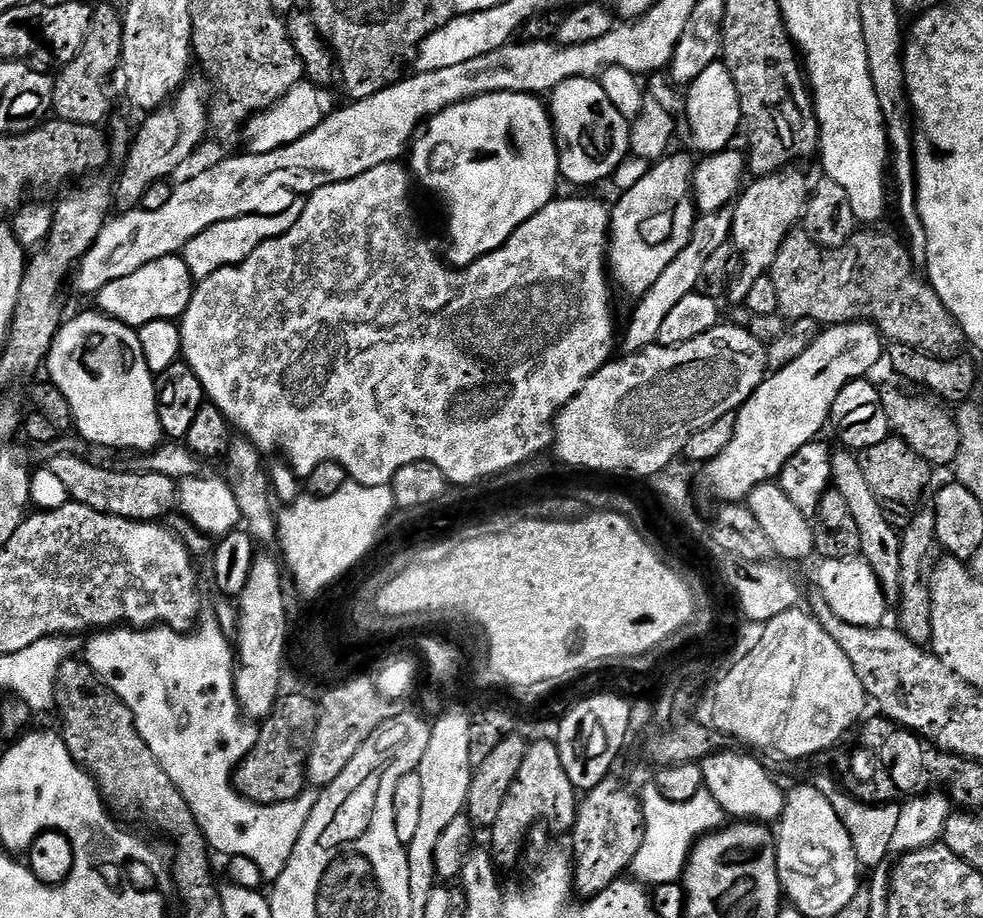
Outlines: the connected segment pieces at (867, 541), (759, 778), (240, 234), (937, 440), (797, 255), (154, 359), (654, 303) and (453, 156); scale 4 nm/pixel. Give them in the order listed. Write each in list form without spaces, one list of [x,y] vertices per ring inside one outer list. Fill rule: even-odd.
[[[843,446],[837,449],[832,452],[832,484],[835,491],[840,492],[842,498],[846,498],[850,514],[854,514],[854,522],[858,526],[860,539],[860,556],[874,570],[874,575],[878,578],[889,605],[899,605],[902,594],[901,533],[891,524],[893,521],[878,502],[878,498],[874,498],[874,490],[870,490],[870,485],[866,482],[866,474],[862,474],[859,455]]]
[[[717,750],[712,755],[706,757],[700,764],[700,769],[704,775],[704,786],[722,806],[725,817],[735,818],[740,822],[776,822],[779,821],[784,812],[784,802],[786,799],[785,789],[780,789],[772,781],[772,776],[755,760],[752,756],[743,756],[740,752],[723,752]]]
[[[303,199],[293,200],[296,201],[289,208],[284,208],[281,212],[274,213],[273,216],[257,214],[242,218],[230,218],[230,222],[218,222],[214,226],[210,226],[210,230],[202,230],[202,234],[190,238],[182,255],[188,263],[188,269],[192,272],[193,281],[205,280],[218,270],[229,268],[232,264],[241,264],[243,260],[250,258],[250,254],[254,254],[254,250],[258,250],[258,246],[262,246],[262,242],[286,234],[286,230],[290,230],[290,226],[294,226],[294,222],[298,222],[298,218],[302,218],[304,209]]]
[[[883,384],[879,385],[880,397],[882,398],[882,410],[886,410],[888,427],[899,439],[905,440],[927,464],[940,468],[955,465],[958,458],[958,426],[956,417],[947,407],[941,406],[935,399],[919,400],[908,392],[899,388],[901,385]]]
[[[793,230],[785,238],[778,250],[777,258],[773,262],[770,271],[774,287],[778,289],[778,306],[779,314],[785,321],[791,322],[798,318],[814,318],[822,326],[831,326],[846,323],[858,323],[860,321],[868,321],[875,325],[877,331],[883,336],[885,341],[893,344],[905,344],[906,346],[914,346],[914,350],[922,350],[926,354],[930,354],[934,358],[942,358],[943,360],[955,360],[961,355],[960,352],[966,348],[966,337],[962,326],[954,318],[951,307],[944,303],[944,297],[935,287],[931,288],[922,277],[916,273],[918,268],[917,261],[913,260],[911,252],[908,251],[907,243],[895,240],[892,236],[887,236],[884,232],[876,232],[880,230],[858,230],[848,239],[845,244],[837,248],[824,248],[818,242],[814,242],[809,238],[808,233],[803,230]]]
[[[99,310],[93,312],[84,312],[81,316],[76,316],[73,320],[65,319],[60,326],[60,332],[54,338],[51,350],[48,351],[48,359],[46,361],[46,372],[48,368],[47,379],[54,386],[58,386],[58,390],[62,390],[62,398],[66,398],[66,402],[70,402],[70,410],[72,411],[72,423],[75,431],[80,431],[80,436],[88,444],[97,444],[100,448],[113,448],[116,452],[140,452],[139,454],[147,454],[156,451],[162,443],[162,433],[160,431],[160,423],[158,422],[158,410],[156,409],[156,376],[165,372],[170,366],[174,366],[180,359],[182,353],[180,350],[180,326],[175,320],[155,320],[154,322],[146,322],[146,326],[142,326],[138,331],[134,328],[127,328],[122,322],[111,320]]]
[[[731,211],[706,212],[697,219],[686,250],[682,250],[682,254],[678,254],[678,258],[674,258],[674,262],[670,262],[670,266],[662,270],[658,282],[654,282],[654,286],[650,286],[650,290],[646,290],[646,294],[635,301],[636,309],[628,320],[628,329],[625,332],[623,329],[622,332],[622,348],[624,344],[625,353],[640,352],[644,348],[653,347],[659,341],[663,320],[669,316],[670,310],[674,310],[674,306],[678,306],[678,302],[682,302],[682,298],[701,287],[700,279],[703,278],[708,263],[715,258],[716,251],[724,243],[729,243],[731,234]]]
[[[488,93],[442,110],[427,121],[426,127],[415,137],[410,148],[410,172],[419,187],[421,184],[444,203],[444,212],[448,215],[446,260],[451,267],[468,268],[478,262],[478,258],[498,250],[518,226],[557,199],[556,183],[562,180],[560,149],[556,146],[552,117],[542,101],[539,95],[530,93]]]

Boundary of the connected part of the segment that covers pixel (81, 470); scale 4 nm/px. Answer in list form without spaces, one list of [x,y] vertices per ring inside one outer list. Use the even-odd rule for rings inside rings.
[[[68,450],[51,457],[46,467],[66,486],[69,497],[77,504],[85,504],[102,514],[110,514],[127,520],[160,522],[171,508],[177,507],[177,481],[166,474],[137,472],[115,472],[112,468],[99,468],[80,456],[71,456]]]

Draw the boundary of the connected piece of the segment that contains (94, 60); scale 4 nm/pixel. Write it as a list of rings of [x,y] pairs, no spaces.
[[[96,4],[90,30],[82,42],[82,50],[69,64],[59,69],[52,85],[52,107],[57,120],[75,124],[103,125],[108,116],[108,79],[121,67],[124,18],[121,9],[112,4]]]

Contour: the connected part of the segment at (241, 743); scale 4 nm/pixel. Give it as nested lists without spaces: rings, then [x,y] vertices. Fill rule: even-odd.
[[[205,611],[198,621],[198,627],[187,634],[176,632],[172,628],[165,628],[163,626],[153,626],[143,630],[137,630],[131,626],[113,626],[107,630],[100,630],[95,634],[89,635],[87,640],[88,645],[85,648],[83,645],[82,648],[82,659],[84,663],[90,665],[94,670],[94,674],[98,674],[101,682],[130,710],[130,714],[134,718],[134,726],[138,726],[138,734],[142,734],[142,742],[146,742],[146,746],[150,746],[154,758],[158,758],[158,762],[164,767],[166,774],[170,774],[170,782],[174,782],[174,786],[178,786],[182,798],[189,804],[190,810],[193,811],[194,818],[197,820],[202,834],[208,840],[211,851],[216,854],[221,852],[225,858],[231,858],[233,856],[248,858],[254,862],[255,866],[258,866],[258,870],[261,871],[265,881],[276,881],[282,874],[282,870],[286,870],[286,862],[290,862],[290,854],[294,854],[294,846],[298,846],[298,838],[302,838],[302,830],[306,826],[306,822],[316,805],[317,793],[312,790],[305,790],[301,796],[294,798],[290,802],[282,802],[281,804],[256,804],[253,800],[248,800],[242,793],[236,791],[236,785],[234,783],[236,768],[254,750],[258,728],[255,723],[249,722],[246,719],[244,713],[240,710],[239,702],[236,700],[236,665],[238,663],[238,656],[234,651],[233,641],[232,644],[228,641],[231,640],[229,633],[224,632],[220,623],[216,621],[215,611]]]

